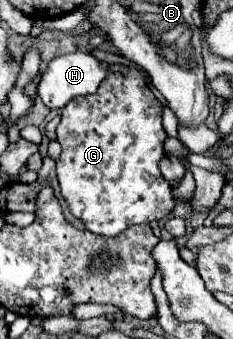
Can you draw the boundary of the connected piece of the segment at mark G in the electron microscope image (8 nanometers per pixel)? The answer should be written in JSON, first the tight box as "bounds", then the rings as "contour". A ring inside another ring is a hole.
{"bounds":[56,64,174,236],"contour":[[[110,64],[108,66],[108,76],[102,80],[102,84],[98,86],[98,90],[94,94],[88,94],[88,96],[78,96],[74,100],[70,100],[64,108],[62,108],[62,120],[58,124],[58,142],[62,144],[62,154],[60,158],[56,160],[56,170],[58,170],[58,180],[60,180],[60,188],[62,188],[62,196],[68,204],[68,210],[80,218],[84,222],[84,226],[94,232],[94,234],[100,234],[100,236],[118,236],[122,234],[124,230],[134,224],[150,224],[154,220],[162,220],[166,218],[172,210],[174,210],[174,198],[172,198],[172,188],[168,184],[168,180],[160,174],[160,160],[166,156],[164,154],[164,140],[168,138],[164,126],[162,126],[162,104],[154,98],[154,94],[150,92],[150,88],[146,86],[146,80],[142,76],[142,72],[132,66],[132,64]]]}

